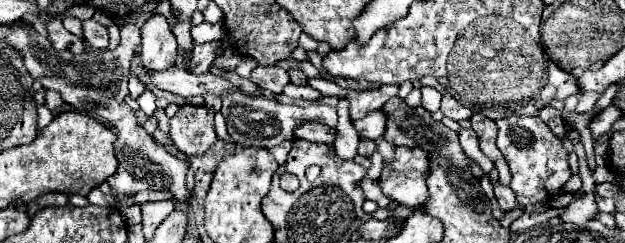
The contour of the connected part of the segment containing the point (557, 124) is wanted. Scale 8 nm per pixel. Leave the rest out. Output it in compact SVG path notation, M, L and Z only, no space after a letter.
M545 106L545 108L541 108L539 110L539 118L553 130L553 134L555 136L561 136L561 138L565 138L565 134L569 132L565 126L563 126L563 120L561 120L561 112L559 110L555 110L555 108L551 108L551 106Z

